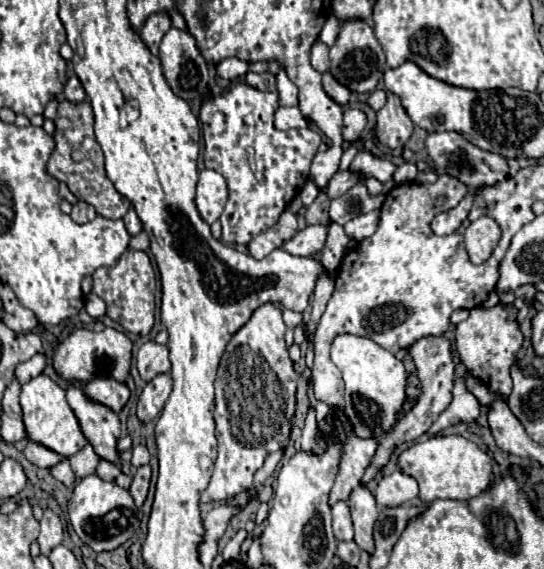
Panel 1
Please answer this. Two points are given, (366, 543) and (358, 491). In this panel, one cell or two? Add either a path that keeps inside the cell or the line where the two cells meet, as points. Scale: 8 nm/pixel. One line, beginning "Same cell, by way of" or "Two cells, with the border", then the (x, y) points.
Same cell, by way of (358, 517)

